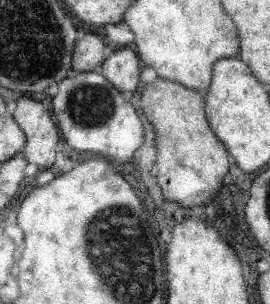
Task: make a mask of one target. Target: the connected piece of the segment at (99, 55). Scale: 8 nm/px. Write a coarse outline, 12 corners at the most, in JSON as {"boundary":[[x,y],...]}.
{"boundary":[[99,36],[77,42],[73,71],[102,74],[109,52]]}

